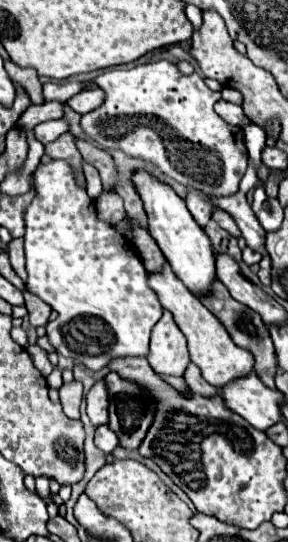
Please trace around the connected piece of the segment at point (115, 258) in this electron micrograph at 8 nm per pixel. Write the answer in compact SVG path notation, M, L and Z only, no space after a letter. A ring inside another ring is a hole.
M64 160L40 164L34 172L34 184L36 196L24 210L24 252L28 290L58 312L58 320L46 326L50 344L58 354L90 370L100 370L108 366L108 360L120 356L146 356L150 332L162 316L162 306L148 288L146 270L132 244L112 224L98 220L94 202L78 186L72 166L64 164ZM94 318L108 326L106 336L102 330L88 336L88 326ZM104 338L106 346L100 346Z

